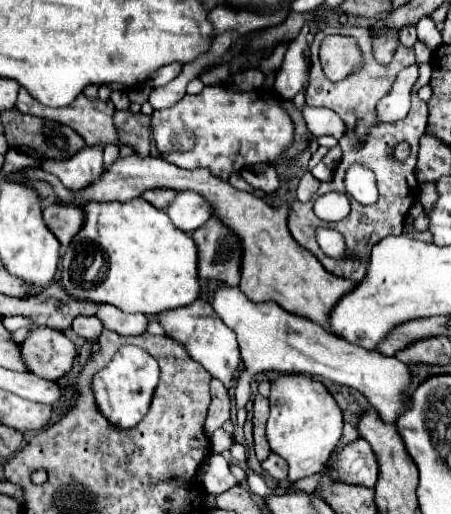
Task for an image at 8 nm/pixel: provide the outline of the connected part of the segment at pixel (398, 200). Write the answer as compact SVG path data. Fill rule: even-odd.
M327 26L327 28L323 28L323 30L319 30L315 34L315 40L311 44L311 68L309 68L311 82L309 82L309 88L307 88L307 94L305 94L305 102L309 106L327 106L333 112L337 112L341 116L341 120L345 122L345 136L339 140L339 146L343 148L343 160L337 166L335 178L333 178L331 184L323 182L309 202L297 202L295 200L291 204L289 214L287 214L287 226L289 226L289 232L295 238L295 242L299 246L303 246L305 250L309 250L323 264L323 268L327 272L331 272L335 276L341 276L341 278L349 278L353 282L361 282L365 278L367 266L369 266L371 248L377 242L381 242L383 238L387 238L387 236L401 234L401 228L403 228L403 222L407 218L407 212L409 212L411 204L415 202L415 198L419 194L419 182L415 178L415 164L417 164L419 140L421 140L421 136L425 134L425 128L427 128L427 102L423 102L417 96L417 90L421 86L425 86L425 84L429 84L429 78L431 78L431 64L421 64L419 66L419 80L417 80L415 90L413 90L413 104L411 104L411 110L409 110L407 118L401 120L401 122L393 122L393 124L380 123L376 112L377 100L381 100L391 90L391 86L395 82L395 76L403 68L407 68L407 66L411 66L415 62L415 54L413 54L413 50L407 50L403 44L399 44L397 54L393 56L393 60L387 66L381 66L381 64L373 62L373 54L369 54L369 42L371 42L371 30L369 28ZM327 34L349 34L349 36L353 36L357 40L361 56L363 56L361 68L357 68L351 76L347 76L341 82L327 80L323 70L321 70L321 64L319 64L319 44L321 44L321 40ZM355 130L361 130L361 136L365 138L365 144L361 148L355 148L355 140L359 138ZM399 142L407 142L409 148L411 148L409 150L409 158L405 162L397 162L397 160L391 158L391 150ZM351 164L361 164L361 166L367 166L369 170L373 170L375 180L377 180L377 188L379 188L379 200L375 204L371 204L371 206L363 206L355 198L349 198L351 200L351 214L345 220L341 220L341 222L325 224L325 222L321 222L315 216L313 200L319 198L325 192L331 192L331 190L347 194L347 190L343 186L343 176L345 176L345 172L347 172L347 168ZM315 226L327 226L327 228L333 228L333 230L341 232L343 238L345 238L345 244L347 244L349 260L331 260L327 254L323 254L319 250L319 246L317 246L317 240L315 240Z

